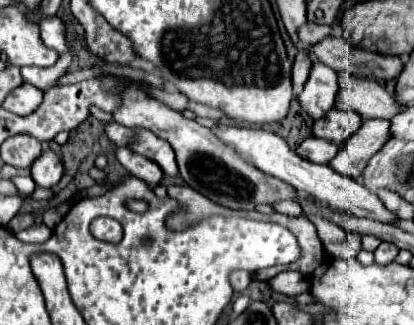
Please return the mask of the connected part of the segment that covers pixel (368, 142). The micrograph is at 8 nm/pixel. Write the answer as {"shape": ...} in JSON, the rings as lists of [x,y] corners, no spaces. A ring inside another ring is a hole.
{"shape":[[[366,120],[362,122],[360,130],[348,138],[346,146],[340,148],[340,152],[332,158],[330,166],[338,170],[340,174],[346,174],[350,178],[358,178],[362,170],[366,168],[366,162],[378,152],[378,146],[390,138],[390,120]]]}

